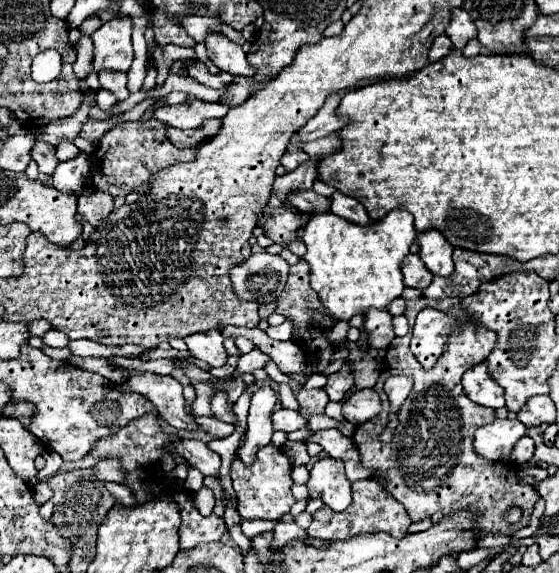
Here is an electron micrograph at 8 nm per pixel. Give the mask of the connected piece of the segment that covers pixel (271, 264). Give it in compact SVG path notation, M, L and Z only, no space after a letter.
M266 251L252 253L232 267L230 281L238 299L272 303L284 291L288 267L290 265L280 255L270 255Z

